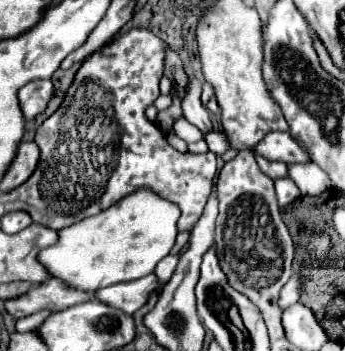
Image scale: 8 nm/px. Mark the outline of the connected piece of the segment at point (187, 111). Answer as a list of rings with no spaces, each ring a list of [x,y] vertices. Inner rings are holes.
[[[189,73],[189,81],[185,87],[185,97],[181,99],[181,109],[183,109],[183,117],[197,125],[203,133],[211,131],[211,119],[209,119],[209,111],[203,107],[201,103],[201,81],[197,81],[191,73]]]

